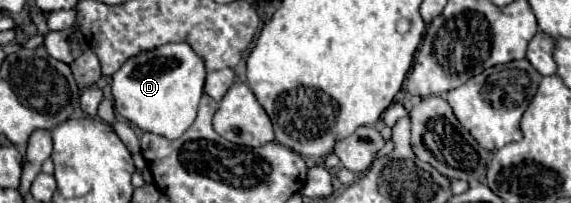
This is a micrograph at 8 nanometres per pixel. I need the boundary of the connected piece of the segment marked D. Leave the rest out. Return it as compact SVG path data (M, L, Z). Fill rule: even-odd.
M166 43L130 57L112 77L114 109L118 115L148 133L178 139L196 119L204 93L206 67L188 43Z

